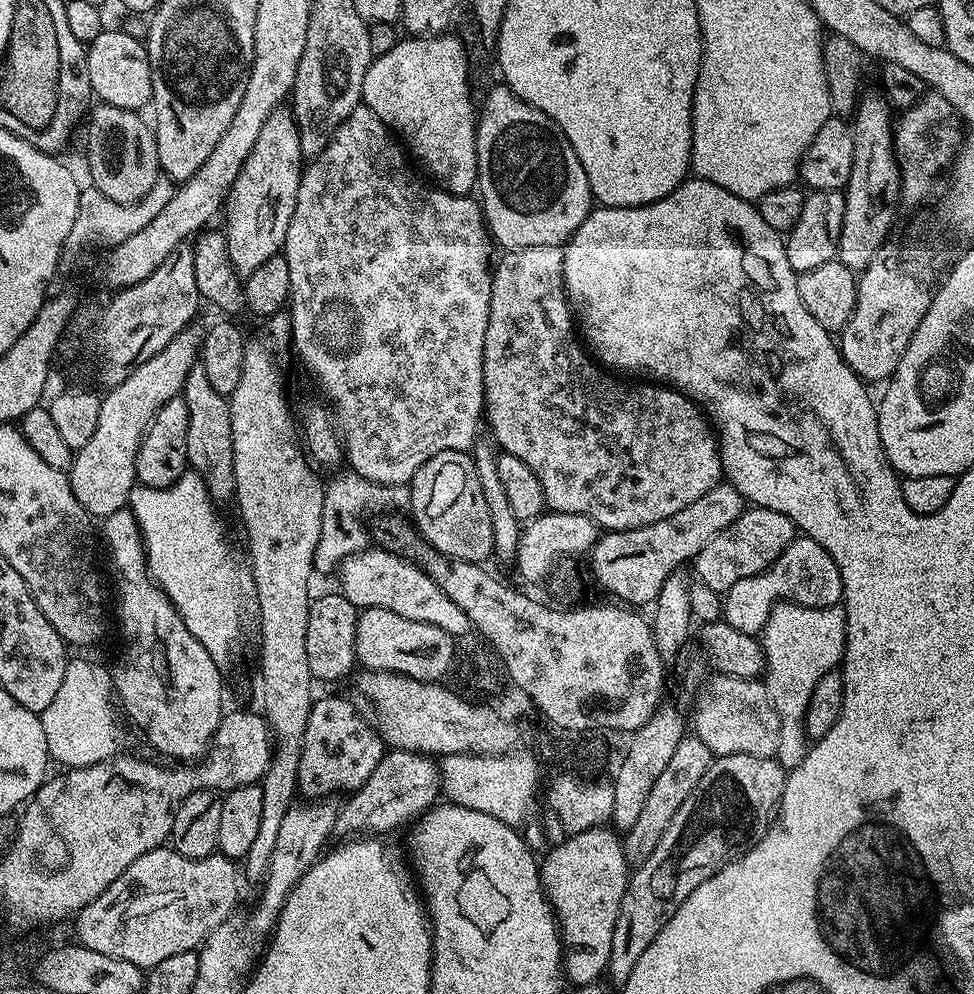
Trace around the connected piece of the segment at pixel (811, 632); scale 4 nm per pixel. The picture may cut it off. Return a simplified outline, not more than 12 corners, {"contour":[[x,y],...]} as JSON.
{"contour":[[777,603],[762,633],[774,759],[806,758],[815,686],[844,659],[840,606]]}

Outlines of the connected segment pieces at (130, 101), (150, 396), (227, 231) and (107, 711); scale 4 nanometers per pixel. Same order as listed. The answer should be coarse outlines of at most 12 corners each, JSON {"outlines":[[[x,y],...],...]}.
{"outlines":[[[106,28],[85,52],[92,92],[132,111],[151,103],[148,49]],[[201,329],[181,330],[107,389],[68,481],[93,518],[137,487],[150,422],[181,395]],[[291,107],[266,118],[222,216],[247,278],[281,255],[306,157]],[[69,659],[40,717],[48,753],[84,768],[121,751],[107,667]]]}

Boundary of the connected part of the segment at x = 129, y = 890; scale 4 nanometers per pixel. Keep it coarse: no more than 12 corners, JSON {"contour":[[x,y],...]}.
{"contour":[[142,854],[76,913],[81,948],[150,969],[233,915],[237,861]]}

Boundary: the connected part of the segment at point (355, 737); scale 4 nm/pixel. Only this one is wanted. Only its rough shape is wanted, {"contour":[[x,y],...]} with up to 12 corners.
{"contour":[[344,696],[313,703],[297,785],[351,793],[384,757],[380,733]]}

